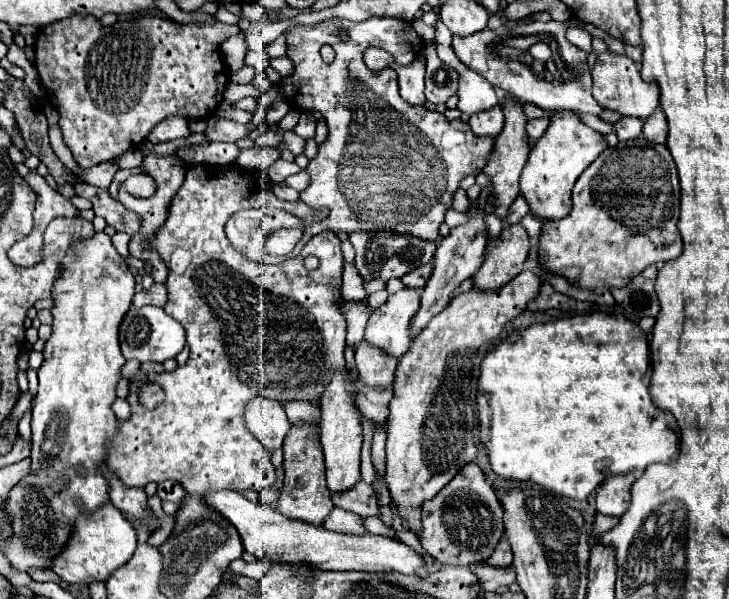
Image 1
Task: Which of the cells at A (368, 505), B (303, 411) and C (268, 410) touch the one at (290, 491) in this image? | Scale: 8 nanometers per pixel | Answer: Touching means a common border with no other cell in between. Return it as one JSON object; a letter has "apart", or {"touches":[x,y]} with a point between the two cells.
{"A":{"touches":[331,500]},"B":{"touches":[305,420]},"C":{"touches":[285,436]}}

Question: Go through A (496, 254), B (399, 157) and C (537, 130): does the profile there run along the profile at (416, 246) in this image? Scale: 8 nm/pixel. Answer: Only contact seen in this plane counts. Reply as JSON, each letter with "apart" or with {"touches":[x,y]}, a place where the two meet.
{"A":"apart","B":{"touches":[394,232]},"C":"apart"}

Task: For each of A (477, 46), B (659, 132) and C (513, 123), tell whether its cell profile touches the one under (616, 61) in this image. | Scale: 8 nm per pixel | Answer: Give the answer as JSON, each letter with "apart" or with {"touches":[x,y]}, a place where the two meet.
{"A":{"touches":[592,93]},"B":{"touches":[652,113]},"C":"apart"}

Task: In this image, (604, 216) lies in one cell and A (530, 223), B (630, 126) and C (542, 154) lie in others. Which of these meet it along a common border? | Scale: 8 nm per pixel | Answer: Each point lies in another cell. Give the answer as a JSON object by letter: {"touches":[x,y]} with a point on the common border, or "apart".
{"A":{"touches":[540,233]},"B":{"touches":[630,139]},"C":{"touches":[574,185]}}

